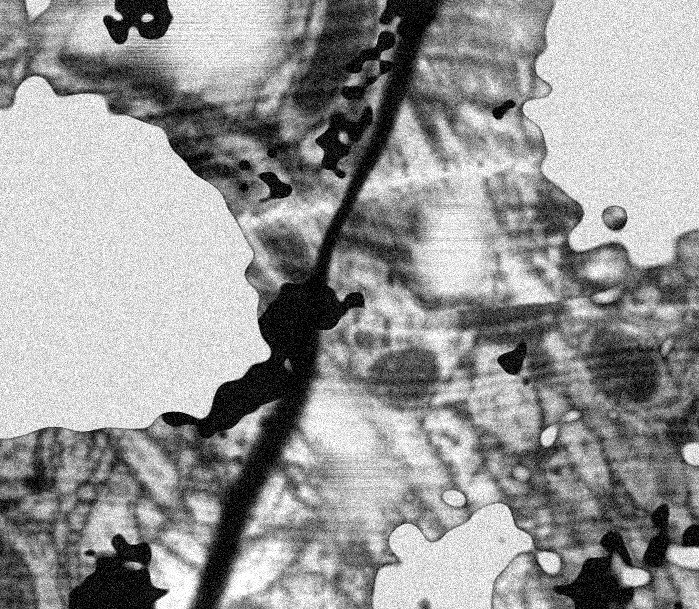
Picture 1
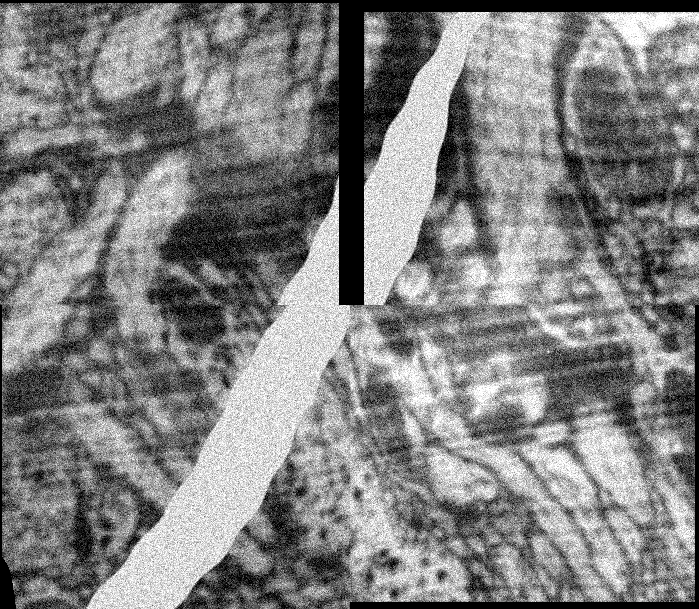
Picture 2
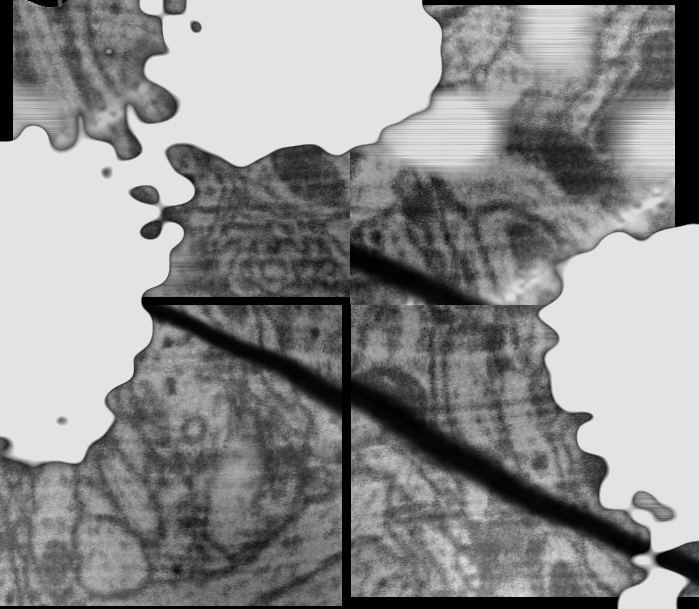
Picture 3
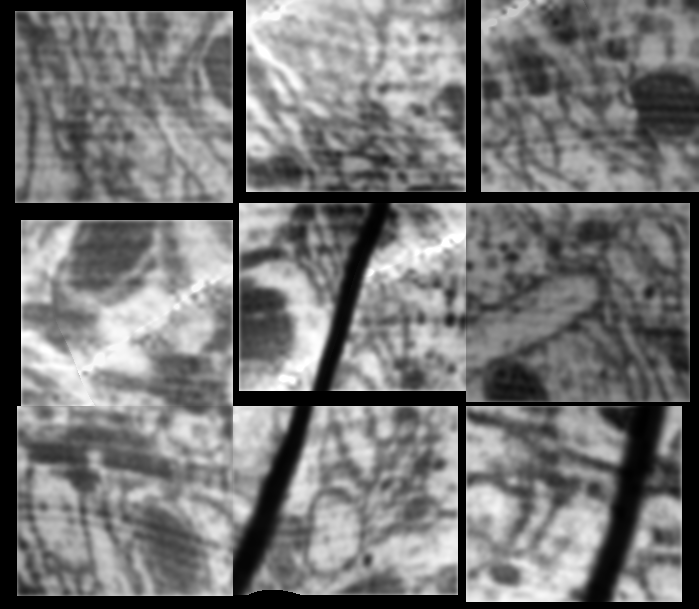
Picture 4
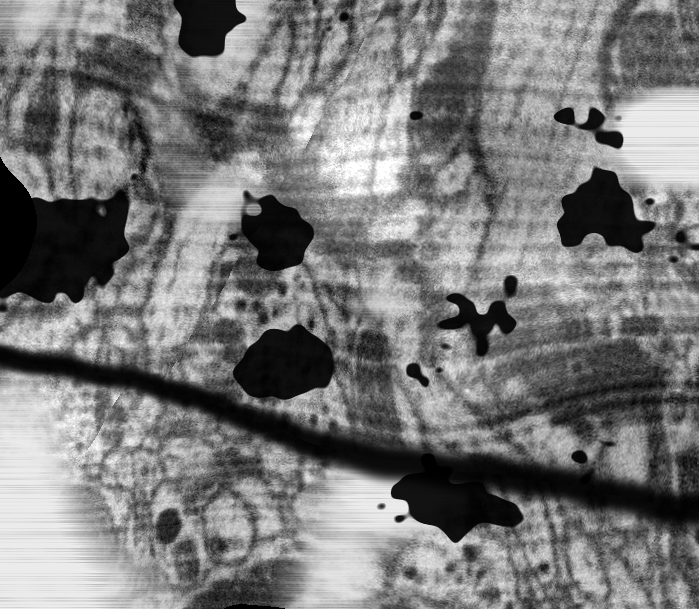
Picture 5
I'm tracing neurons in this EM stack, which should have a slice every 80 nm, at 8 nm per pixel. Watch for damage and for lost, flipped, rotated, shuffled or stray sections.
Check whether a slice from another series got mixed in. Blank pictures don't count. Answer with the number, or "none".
none

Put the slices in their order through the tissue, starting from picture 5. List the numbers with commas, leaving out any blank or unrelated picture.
5, 2, 1, 4, 3

